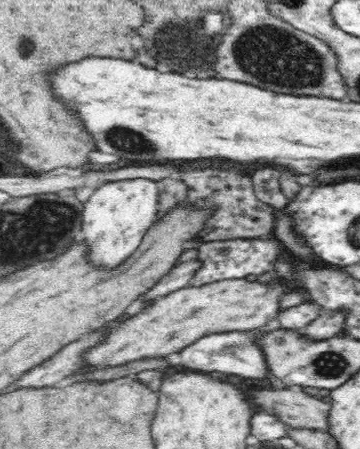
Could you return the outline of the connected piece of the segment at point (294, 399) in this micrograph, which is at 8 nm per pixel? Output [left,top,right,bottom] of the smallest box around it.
[252,388,331,430]

